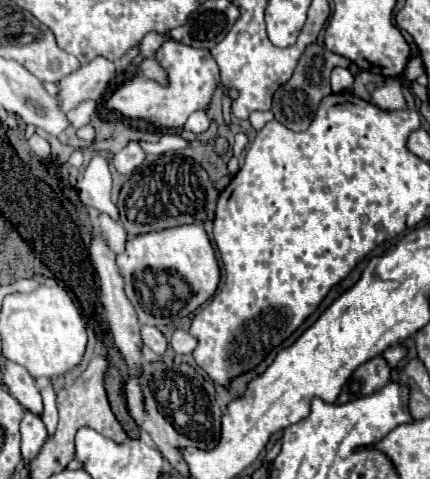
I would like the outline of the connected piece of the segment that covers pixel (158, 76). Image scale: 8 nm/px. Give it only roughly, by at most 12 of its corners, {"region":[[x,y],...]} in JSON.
{"region":[[152,58],[138,64],[146,78],[166,82],[164,70]]}

